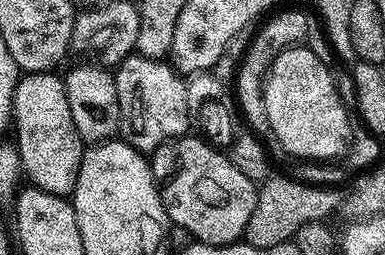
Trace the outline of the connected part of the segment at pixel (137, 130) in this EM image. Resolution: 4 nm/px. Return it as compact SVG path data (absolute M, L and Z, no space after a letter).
M132 54L117 65L113 75L119 103L118 135L126 144L133 146L138 152L150 154L165 141L188 135L192 122L187 105L187 80L166 59L154 60L140 54Z

